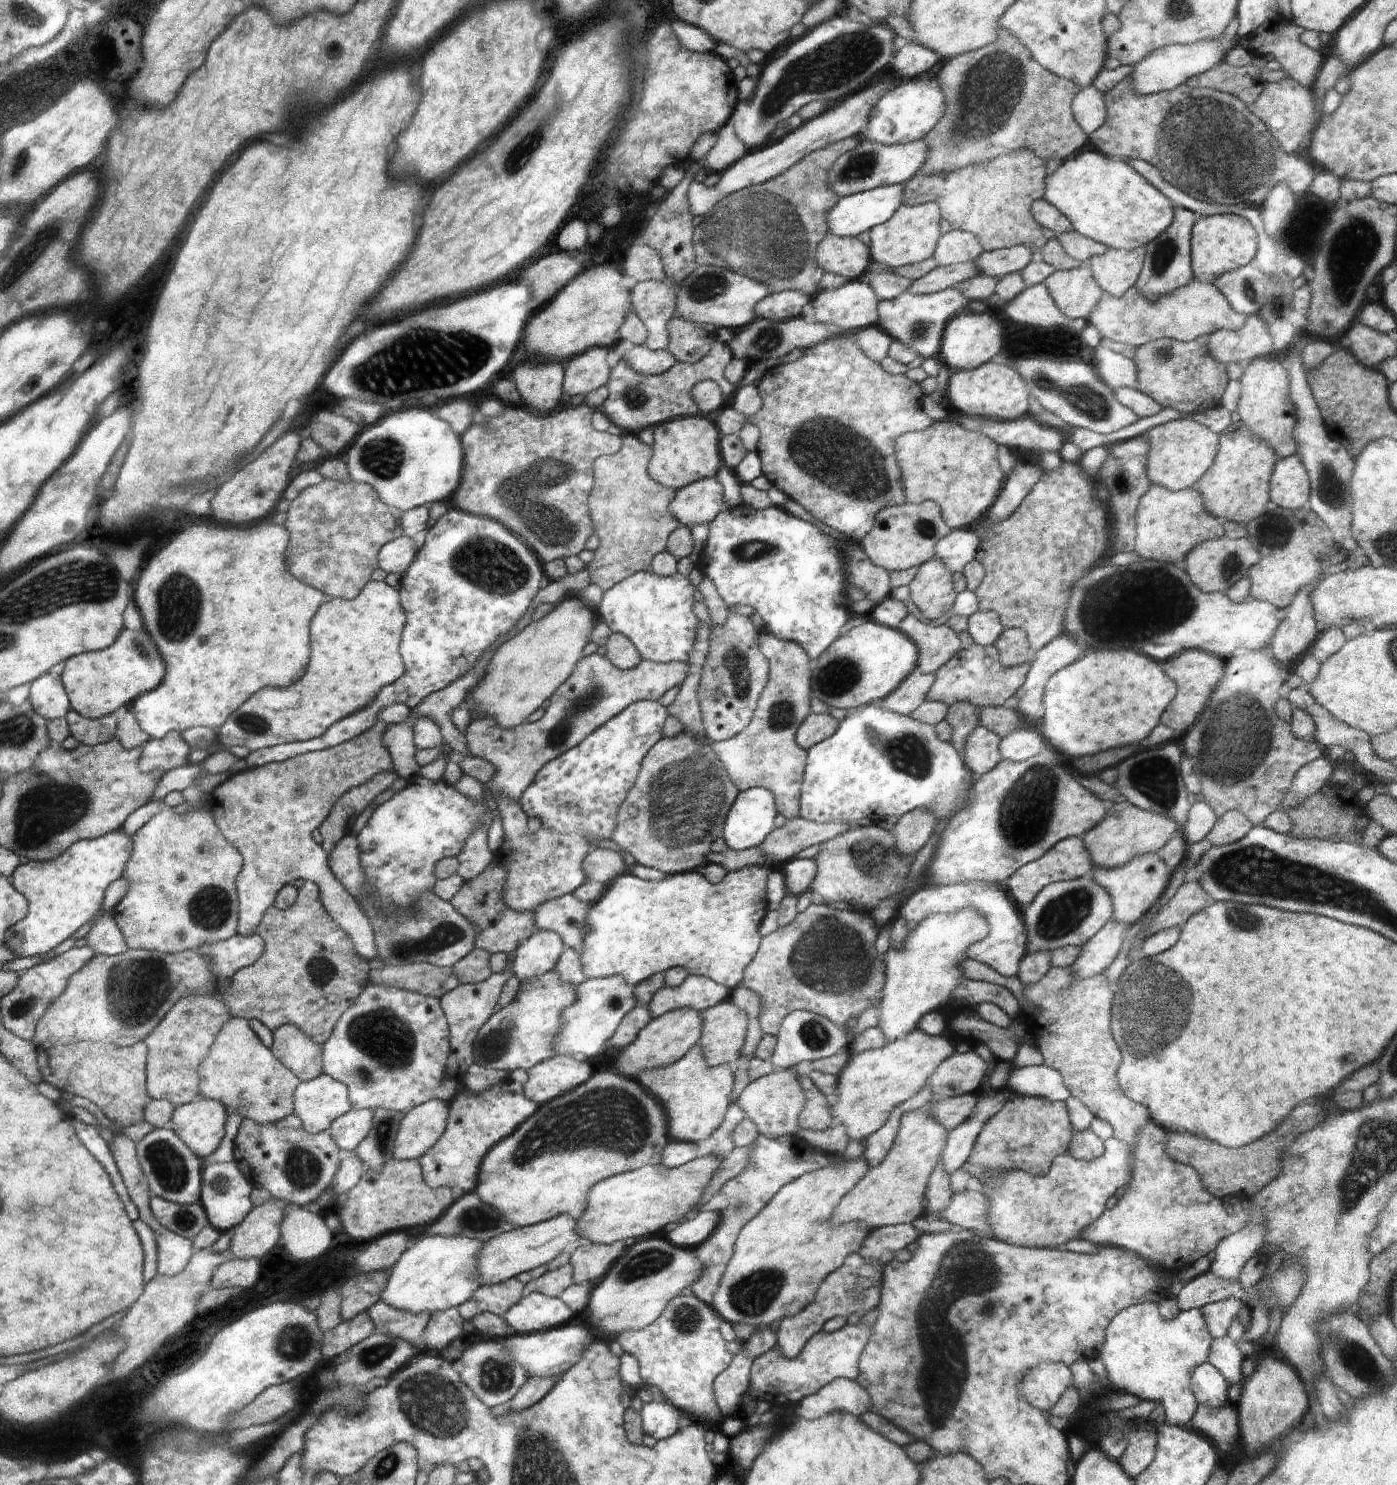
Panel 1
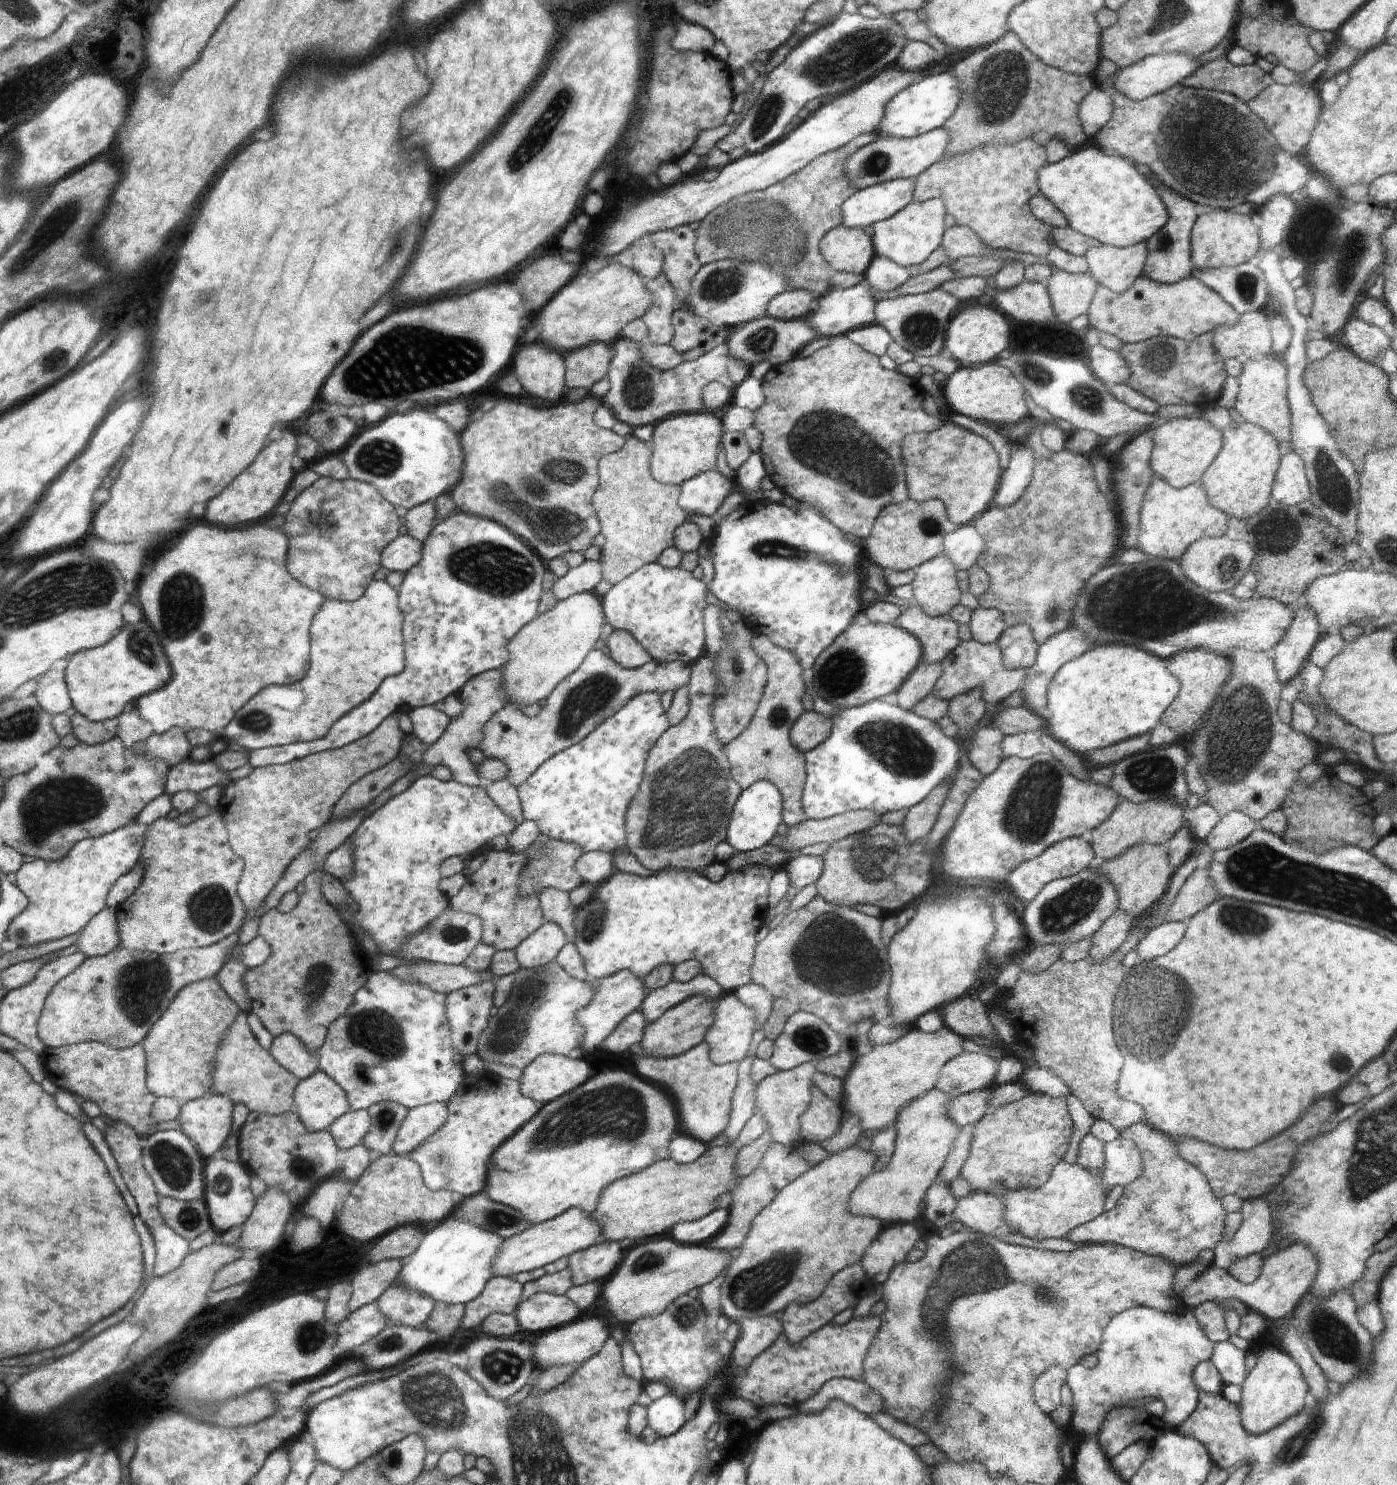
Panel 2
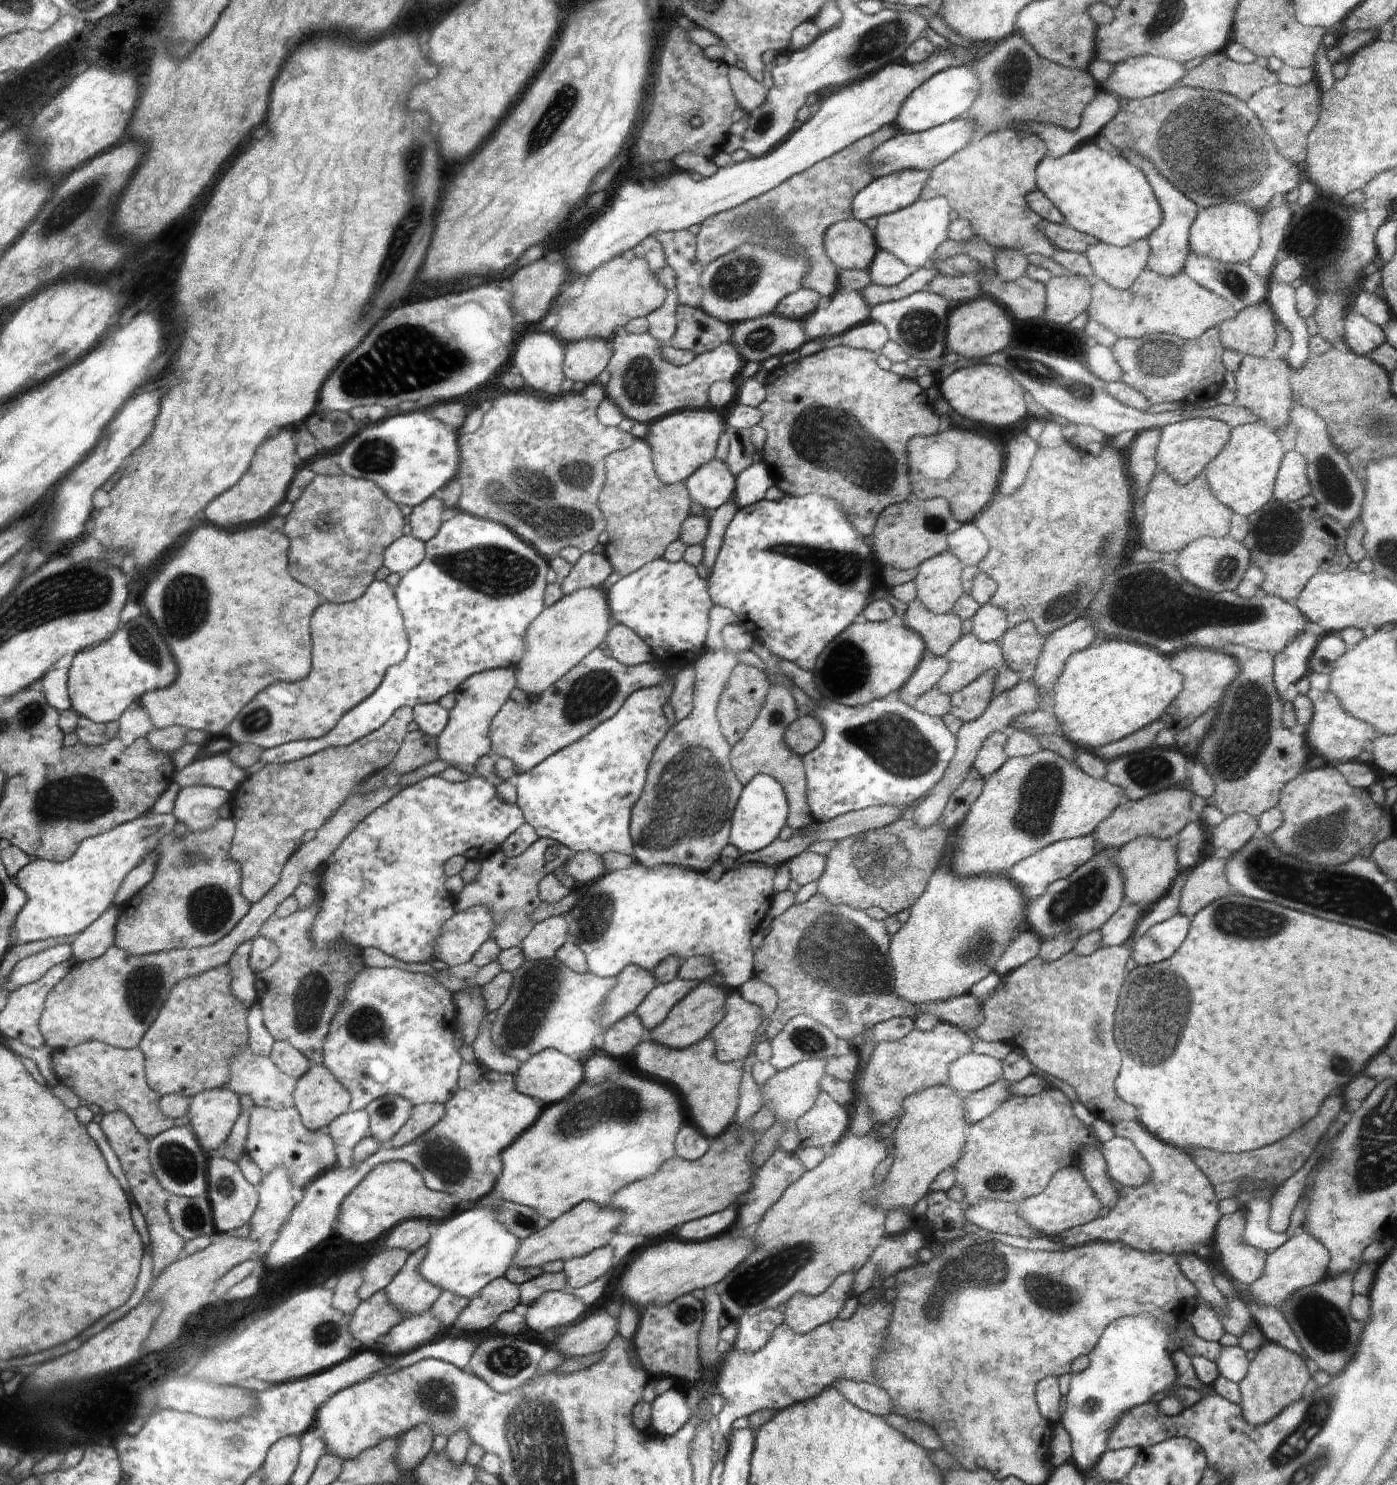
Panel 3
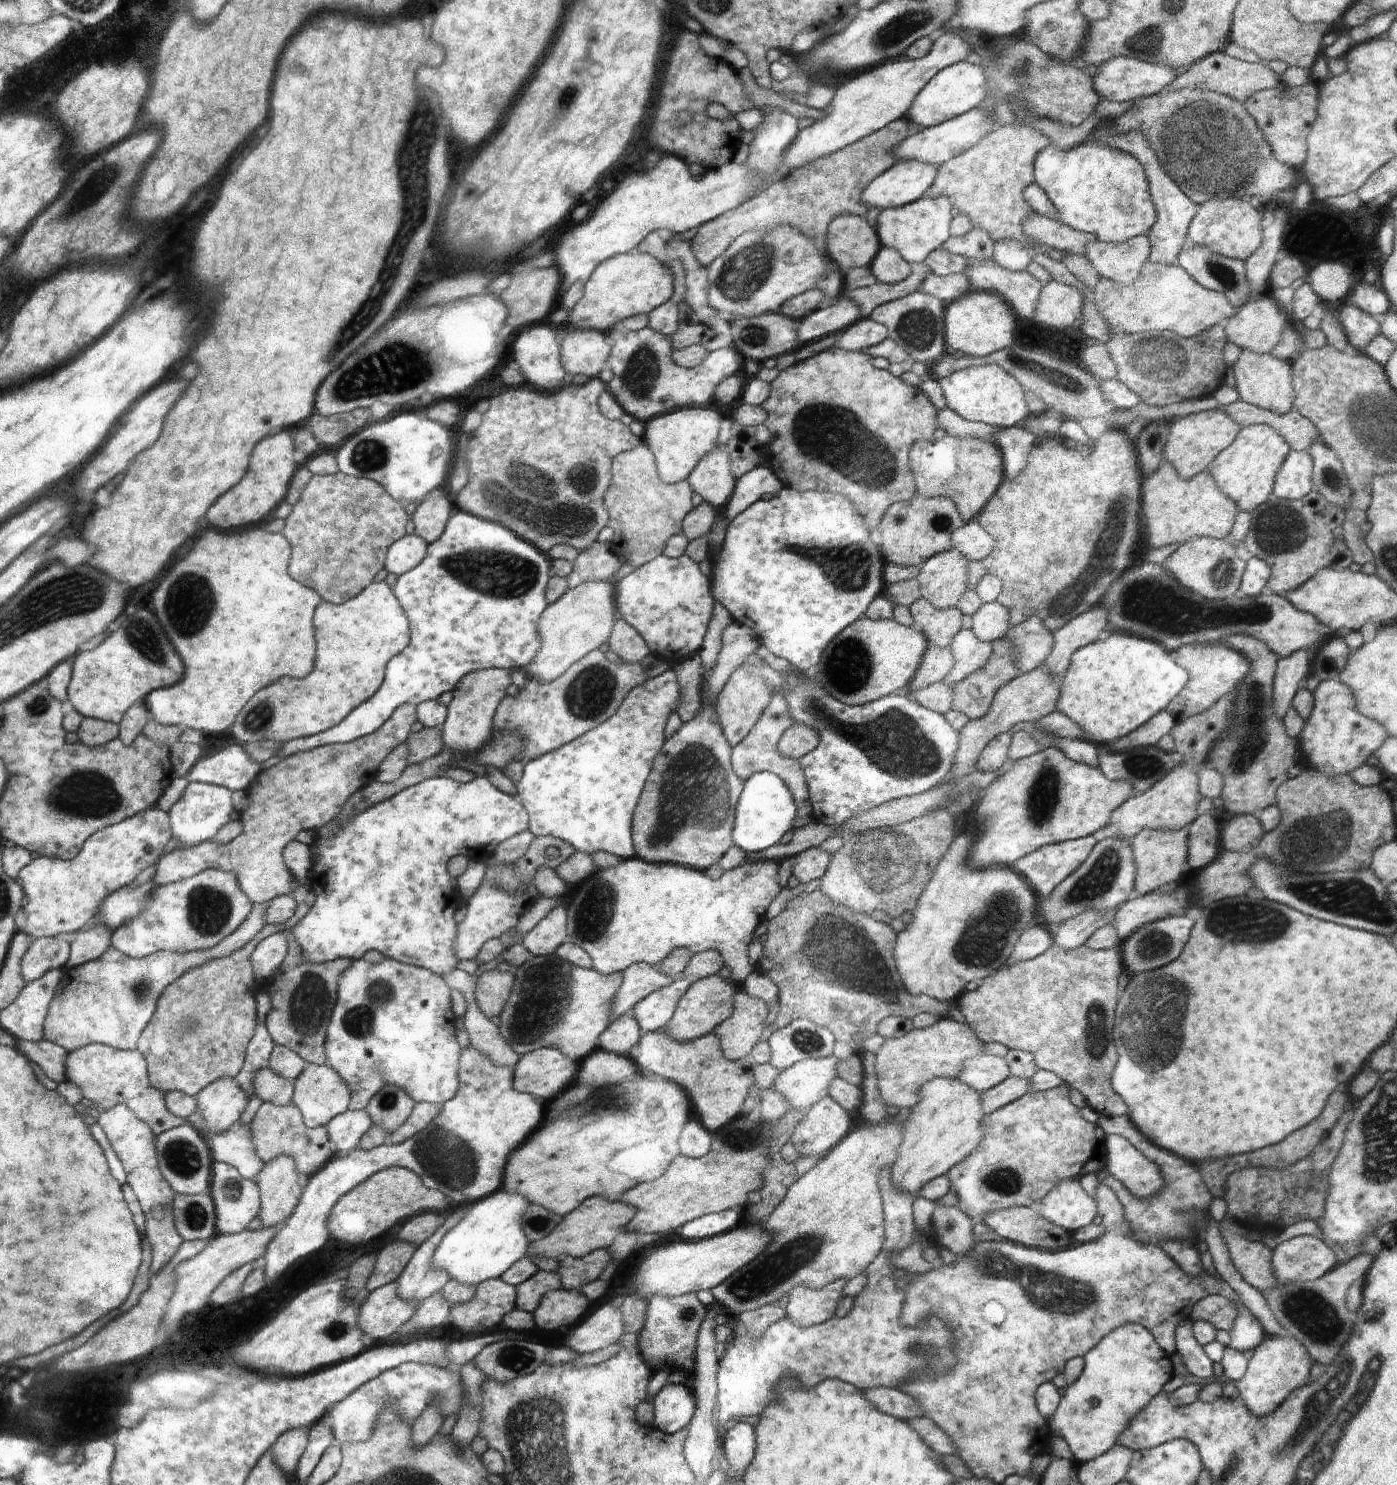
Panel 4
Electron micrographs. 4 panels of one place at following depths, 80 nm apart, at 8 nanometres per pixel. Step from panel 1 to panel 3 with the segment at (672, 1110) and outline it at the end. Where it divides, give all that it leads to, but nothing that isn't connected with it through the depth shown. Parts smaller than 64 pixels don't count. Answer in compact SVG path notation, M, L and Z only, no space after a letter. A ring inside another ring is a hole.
M711 1036L683 1049L671 1049L669 1046L648 1039L634 1047L634 1054L636 1054L634 1062L644 1074L676 1088L684 1096L690 1112L690 1123L708 1139L722 1134L734 1122L745 1062L720 1061L718 1045Z

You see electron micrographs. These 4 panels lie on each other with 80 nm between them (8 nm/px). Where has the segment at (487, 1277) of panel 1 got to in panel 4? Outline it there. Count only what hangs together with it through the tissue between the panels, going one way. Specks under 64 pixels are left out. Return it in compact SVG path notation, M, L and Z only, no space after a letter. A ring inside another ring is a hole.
M602 1196L592 1197L580 1204L575 1211L569 1212L562 1218L560 1224L554 1227L548 1236L529 1244L528 1256L534 1258L544 1257L558 1262L563 1256L583 1257L596 1249L607 1249L621 1236L628 1232L628 1227L639 1212L636 1205L624 1202L610 1202Z

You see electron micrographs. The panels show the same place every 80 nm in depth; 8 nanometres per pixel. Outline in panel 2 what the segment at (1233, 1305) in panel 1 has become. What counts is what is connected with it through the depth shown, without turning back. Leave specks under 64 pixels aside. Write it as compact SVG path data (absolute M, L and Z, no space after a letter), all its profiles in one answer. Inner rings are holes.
M1203 1302L1194 1307L1192 1312L1208 1340L1213 1343L1228 1340L1230 1334L1226 1328L1225 1316L1219 1302Z

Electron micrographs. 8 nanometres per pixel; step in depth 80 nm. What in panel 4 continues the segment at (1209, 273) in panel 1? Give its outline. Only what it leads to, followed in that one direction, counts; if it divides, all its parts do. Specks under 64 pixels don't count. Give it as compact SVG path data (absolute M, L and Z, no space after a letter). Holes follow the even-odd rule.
M1216 197L1199 204L1196 216L1187 228L1188 242L1204 245L1213 253L1246 260L1261 245L1265 215L1246 199L1240 197Z

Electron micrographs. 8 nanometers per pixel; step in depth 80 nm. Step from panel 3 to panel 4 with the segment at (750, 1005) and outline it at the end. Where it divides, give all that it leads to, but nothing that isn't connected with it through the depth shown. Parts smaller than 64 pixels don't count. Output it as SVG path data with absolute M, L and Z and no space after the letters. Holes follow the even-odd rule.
M740 989L735 1012L714 1030L720 1037L724 1054L732 1060L746 1056L760 1038L766 1038L766 1018L768 1003Z

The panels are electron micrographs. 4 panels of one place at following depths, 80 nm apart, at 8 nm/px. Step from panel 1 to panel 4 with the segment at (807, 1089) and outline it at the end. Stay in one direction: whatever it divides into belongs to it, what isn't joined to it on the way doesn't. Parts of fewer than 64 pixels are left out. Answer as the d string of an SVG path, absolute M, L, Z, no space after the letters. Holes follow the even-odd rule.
M829 1094L811 1104L798 1124L790 1142L799 1156L824 1158L851 1130L853 1115L846 1112Z

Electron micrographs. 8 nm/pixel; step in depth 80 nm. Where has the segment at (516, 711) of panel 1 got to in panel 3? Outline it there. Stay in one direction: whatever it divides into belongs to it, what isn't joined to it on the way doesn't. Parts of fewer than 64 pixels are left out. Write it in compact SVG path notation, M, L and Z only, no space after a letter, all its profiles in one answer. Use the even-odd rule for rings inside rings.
M582 587L564 595L552 606L546 606L527 628L525 655L515 671L518 688L536 696L551 688L610 634L610 616L611 607L604 587Z

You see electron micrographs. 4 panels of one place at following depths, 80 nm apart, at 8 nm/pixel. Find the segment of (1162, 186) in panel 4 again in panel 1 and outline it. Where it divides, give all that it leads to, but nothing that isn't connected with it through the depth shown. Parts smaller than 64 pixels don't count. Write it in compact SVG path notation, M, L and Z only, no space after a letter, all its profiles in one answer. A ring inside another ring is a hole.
M1175 206L1175 216L1172 226L1168 227L1156 240L1146 246L1146 258L1143 260L1143 270L1135 284L1141 290L1143 297L1155 301L1162 295L1171 295L1181 286L1194 280L1191 267L1191 230L1194 223L1201 217L1198 213Z

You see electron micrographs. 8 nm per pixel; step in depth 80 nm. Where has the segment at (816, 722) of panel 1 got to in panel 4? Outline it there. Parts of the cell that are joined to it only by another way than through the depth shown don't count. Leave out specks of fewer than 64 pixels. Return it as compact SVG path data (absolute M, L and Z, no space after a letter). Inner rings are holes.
M794 723L779 740L779 751L791 759L802 759L819 746L819 733L802 723Z

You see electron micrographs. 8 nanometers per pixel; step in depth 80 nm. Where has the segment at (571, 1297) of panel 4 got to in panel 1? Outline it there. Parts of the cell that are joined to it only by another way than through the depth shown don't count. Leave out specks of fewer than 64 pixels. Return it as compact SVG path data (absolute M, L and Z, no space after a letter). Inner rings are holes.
M532 1293L509 1308L504 1318L516 1334L527 1335L570 1323L572 1311L560 1297Z

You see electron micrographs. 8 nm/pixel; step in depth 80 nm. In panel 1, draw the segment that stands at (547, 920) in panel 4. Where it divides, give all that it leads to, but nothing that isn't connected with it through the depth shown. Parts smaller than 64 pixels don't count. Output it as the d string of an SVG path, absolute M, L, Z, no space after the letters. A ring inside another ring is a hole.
M540 929L512 952L511 970L522 979L547 973L565 949L562 937L553 930Z

